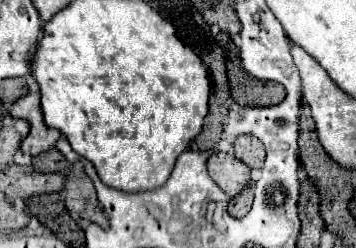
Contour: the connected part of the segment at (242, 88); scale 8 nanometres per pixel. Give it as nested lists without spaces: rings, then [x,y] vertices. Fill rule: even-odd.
[[[219,32],[215,36],[217,44],[223,48],[225,52],[225,60],[227,60],[227,78],[229,78],[229,92],[231,98],[239,104],[239,106],[251,106],[251,108],[259,108],[259,106],[273,106],[279,104],[285,98],[285,88],[277,82],[265,82],[265,80],[257,80],[251,74],[247,74],[241,66],[241,50],[239,58],[239,50],[237,46],[241,44],[239,34],[232,37],[227,32]]]

